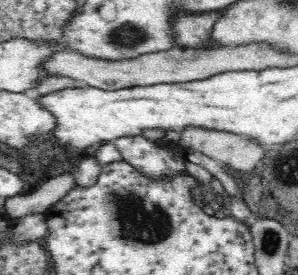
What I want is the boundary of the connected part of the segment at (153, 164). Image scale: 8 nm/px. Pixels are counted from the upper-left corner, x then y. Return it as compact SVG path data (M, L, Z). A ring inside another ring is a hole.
M141 134L126 135L113 141L122 160L147 179L173 179L189 175L185 149L173 142L151 141Z

